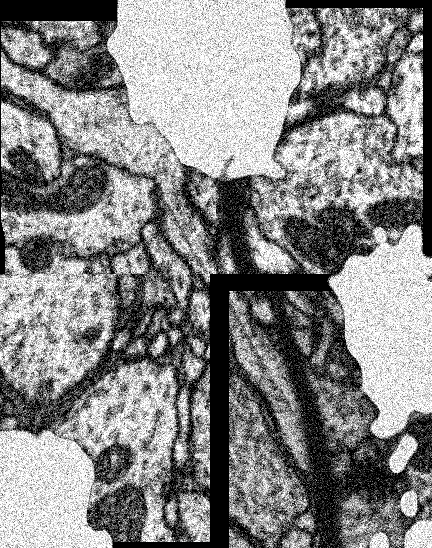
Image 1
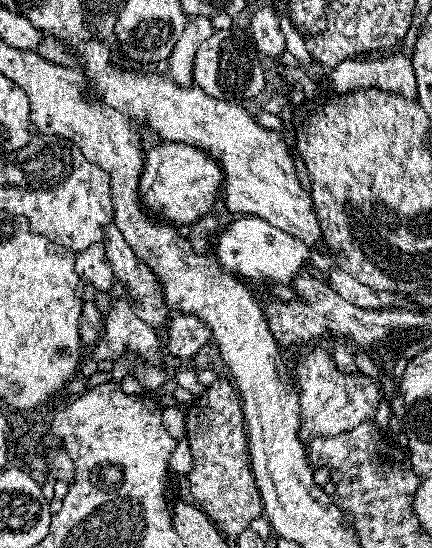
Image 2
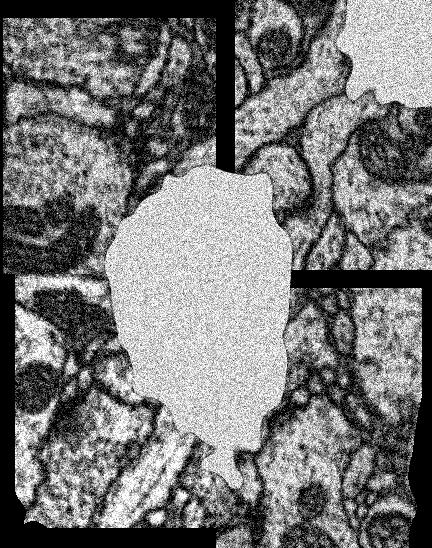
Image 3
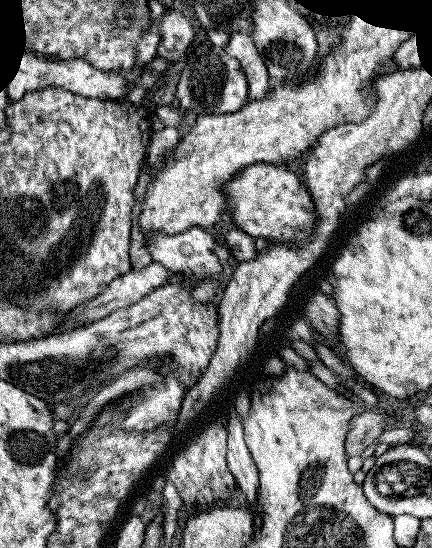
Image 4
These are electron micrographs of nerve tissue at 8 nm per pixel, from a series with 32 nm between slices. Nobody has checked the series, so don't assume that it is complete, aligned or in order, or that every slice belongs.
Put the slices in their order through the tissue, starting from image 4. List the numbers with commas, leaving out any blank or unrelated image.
4, 3, 2, 1

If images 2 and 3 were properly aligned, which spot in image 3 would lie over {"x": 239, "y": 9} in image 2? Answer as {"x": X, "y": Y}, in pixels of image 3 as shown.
{"x": 200, "y": 45}

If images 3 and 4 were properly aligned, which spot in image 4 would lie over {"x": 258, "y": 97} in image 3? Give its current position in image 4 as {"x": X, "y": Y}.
{"x": 259, "y": 108}

